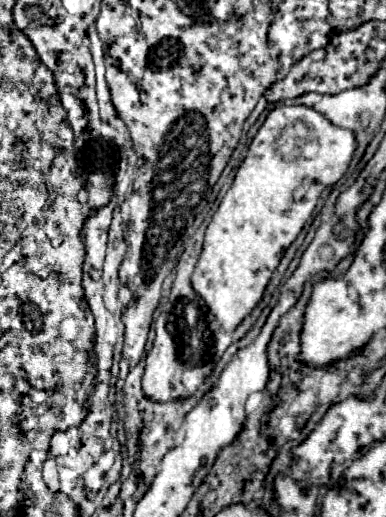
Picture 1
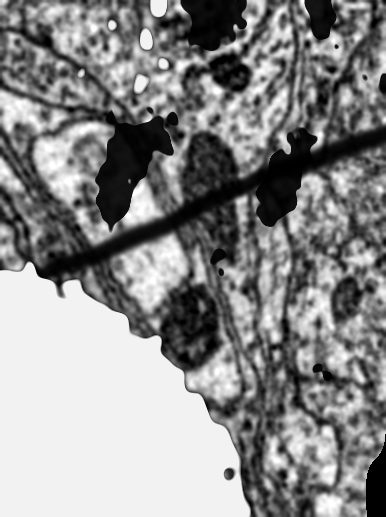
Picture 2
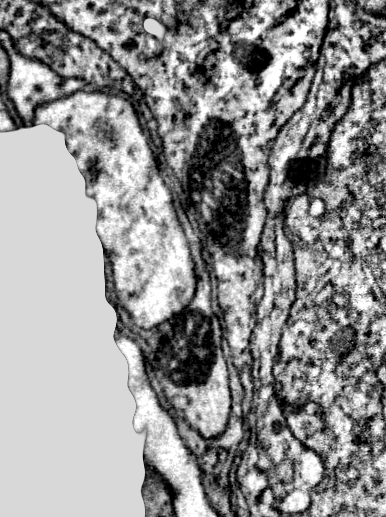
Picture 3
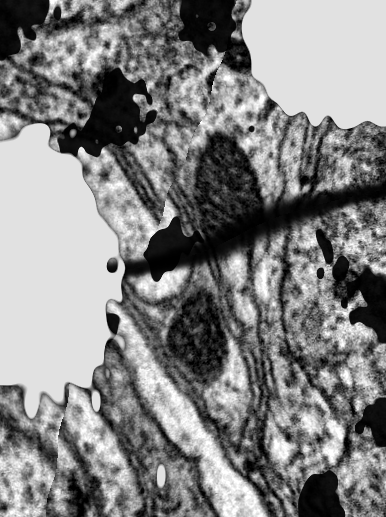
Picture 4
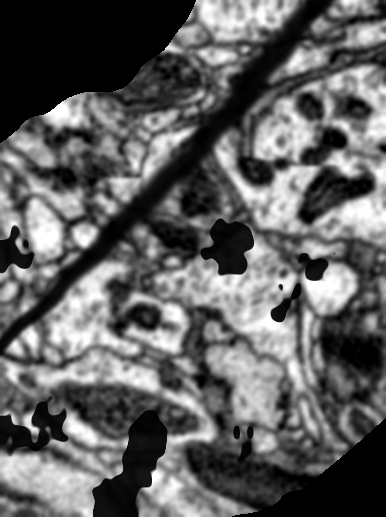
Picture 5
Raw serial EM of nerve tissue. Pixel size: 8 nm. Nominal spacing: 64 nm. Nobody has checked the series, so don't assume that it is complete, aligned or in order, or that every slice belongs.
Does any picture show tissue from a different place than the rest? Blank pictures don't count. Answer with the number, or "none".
5

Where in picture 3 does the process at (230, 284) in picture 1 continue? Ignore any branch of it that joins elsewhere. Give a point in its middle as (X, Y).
(96, 140)

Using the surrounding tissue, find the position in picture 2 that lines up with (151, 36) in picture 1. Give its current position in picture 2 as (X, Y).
(242, 56)

